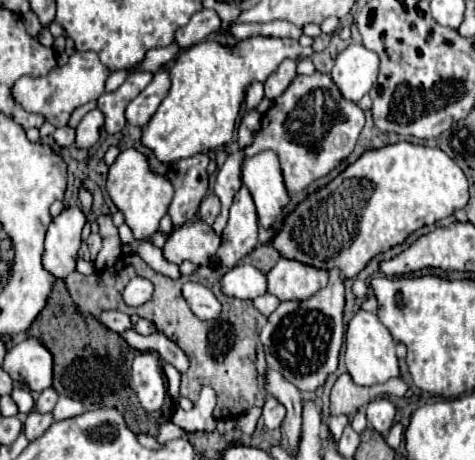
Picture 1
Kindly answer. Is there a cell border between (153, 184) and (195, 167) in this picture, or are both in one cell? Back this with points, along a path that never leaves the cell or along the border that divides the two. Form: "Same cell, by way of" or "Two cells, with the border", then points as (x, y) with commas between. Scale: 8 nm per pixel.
Two cells, with the border (164, 176), (165, 179), (167, 179), (167, 181), (171, 182), (171, 185), (173, 185), (174, 189), (173, 200), (169, 205), (167, 217)

